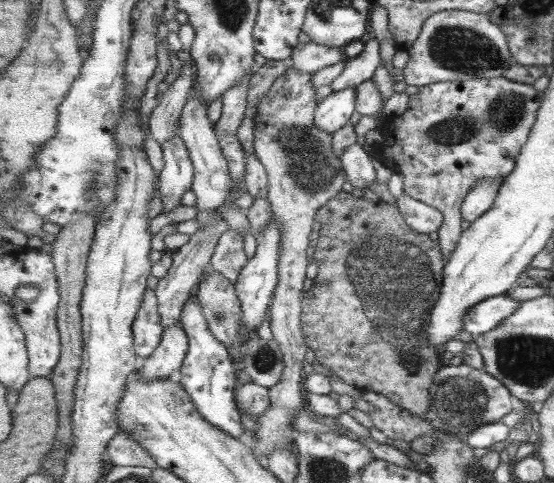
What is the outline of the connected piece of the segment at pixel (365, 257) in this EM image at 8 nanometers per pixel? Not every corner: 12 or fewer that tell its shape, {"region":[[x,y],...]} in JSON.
{"region":[[368,189],[321,208],[316,361],[427,415],[447,261]]}

